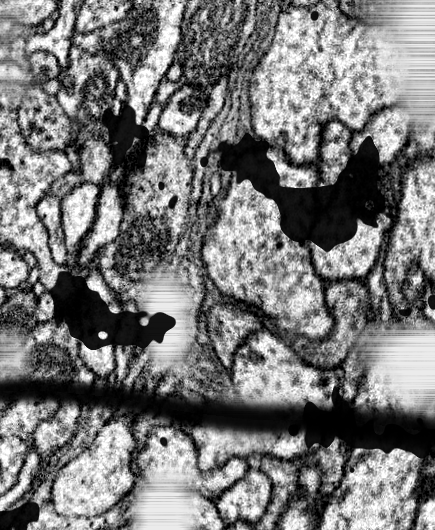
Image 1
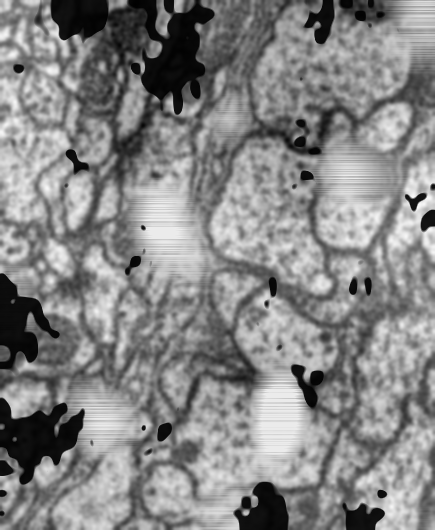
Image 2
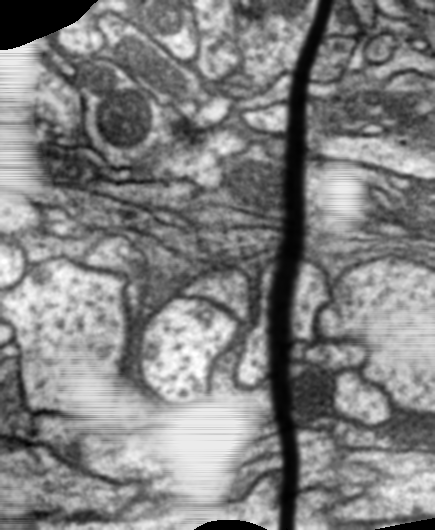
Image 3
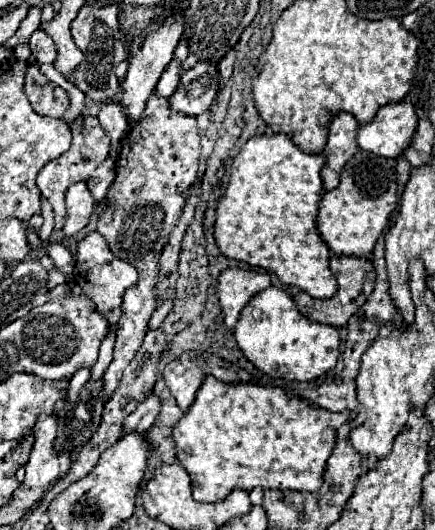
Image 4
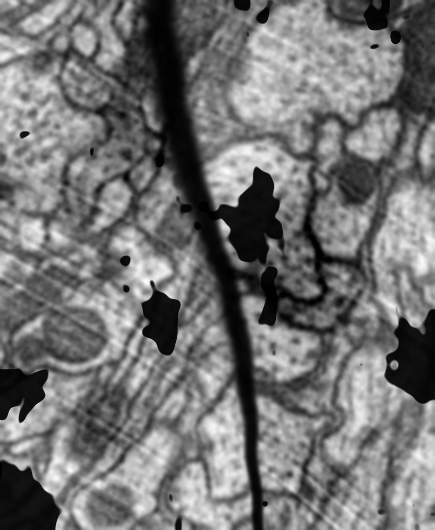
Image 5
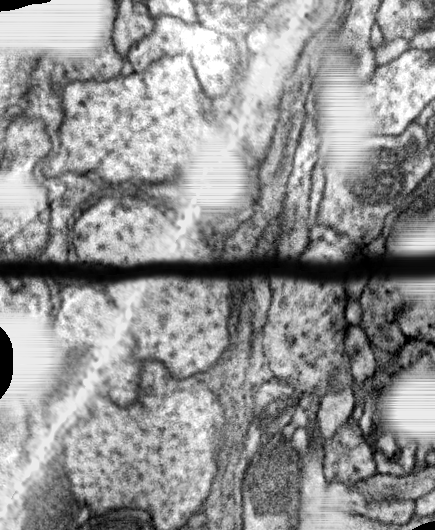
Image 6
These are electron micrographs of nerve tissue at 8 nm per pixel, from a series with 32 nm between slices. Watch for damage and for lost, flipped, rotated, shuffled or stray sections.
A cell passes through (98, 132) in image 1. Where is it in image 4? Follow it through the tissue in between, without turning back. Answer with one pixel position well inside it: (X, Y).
(96, 77)

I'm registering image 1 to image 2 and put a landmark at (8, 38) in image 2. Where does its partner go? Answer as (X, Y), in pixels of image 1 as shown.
(7, 54)

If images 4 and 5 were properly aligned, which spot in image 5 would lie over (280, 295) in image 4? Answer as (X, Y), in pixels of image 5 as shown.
(257, 299)

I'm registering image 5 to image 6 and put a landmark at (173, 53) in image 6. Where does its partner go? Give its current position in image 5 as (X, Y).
(222, 502)

